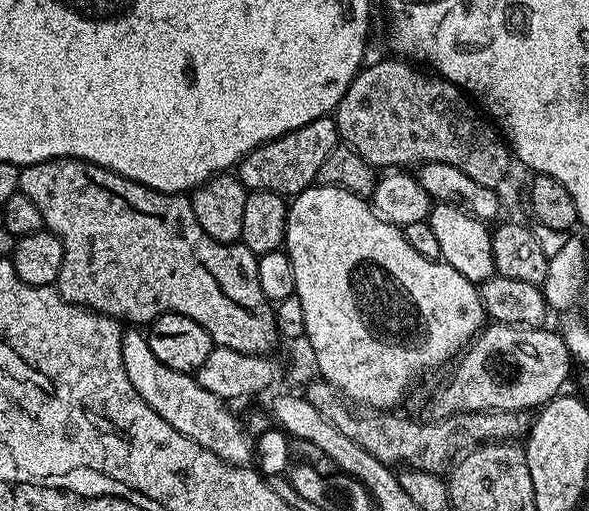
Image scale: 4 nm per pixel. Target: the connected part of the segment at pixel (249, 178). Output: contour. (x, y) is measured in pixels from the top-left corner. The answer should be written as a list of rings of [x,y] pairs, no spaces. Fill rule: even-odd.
[[[332,117],[311,120],[311,124],[295,128],[295,132],[287,132],[255,148],[241,161],[240,166],[236,167],[235,174],[241,179],[246,191],[266,190],[272,194],[296,196],[317,182],[319,167],[338,144],[337,123]]]

